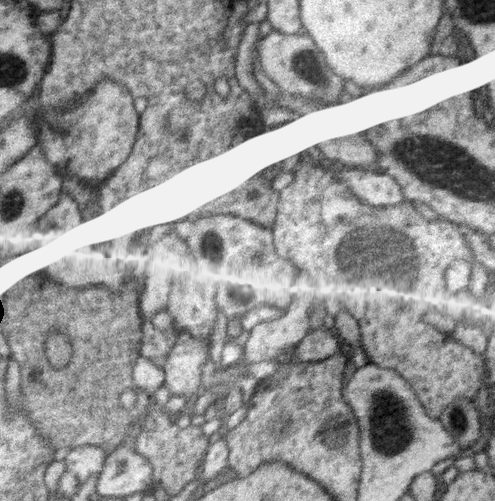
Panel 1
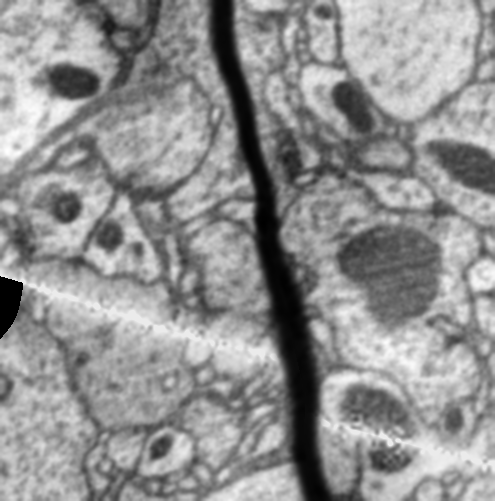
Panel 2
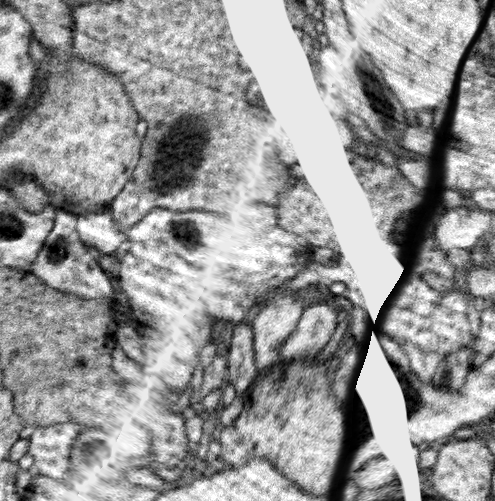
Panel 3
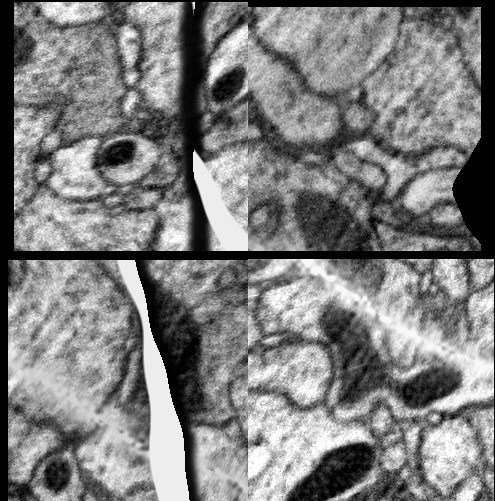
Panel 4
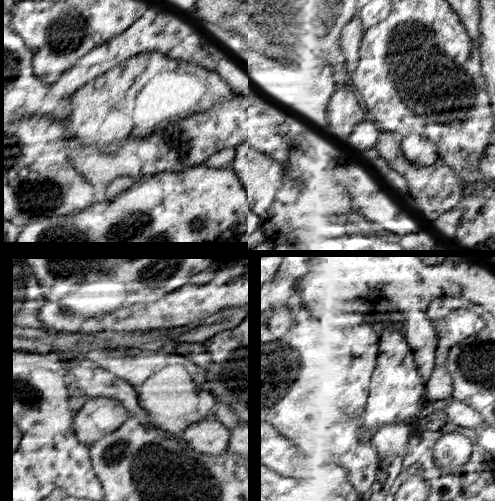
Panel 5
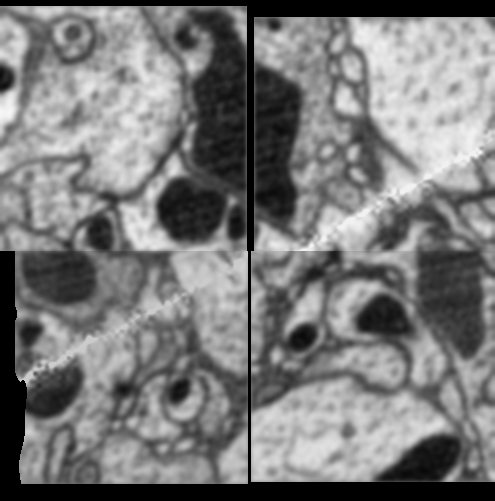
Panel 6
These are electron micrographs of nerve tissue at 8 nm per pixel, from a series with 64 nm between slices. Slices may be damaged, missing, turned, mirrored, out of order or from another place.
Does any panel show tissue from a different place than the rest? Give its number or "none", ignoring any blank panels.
5

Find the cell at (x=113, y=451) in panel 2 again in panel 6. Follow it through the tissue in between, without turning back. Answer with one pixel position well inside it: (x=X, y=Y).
(x=148, y=420)

